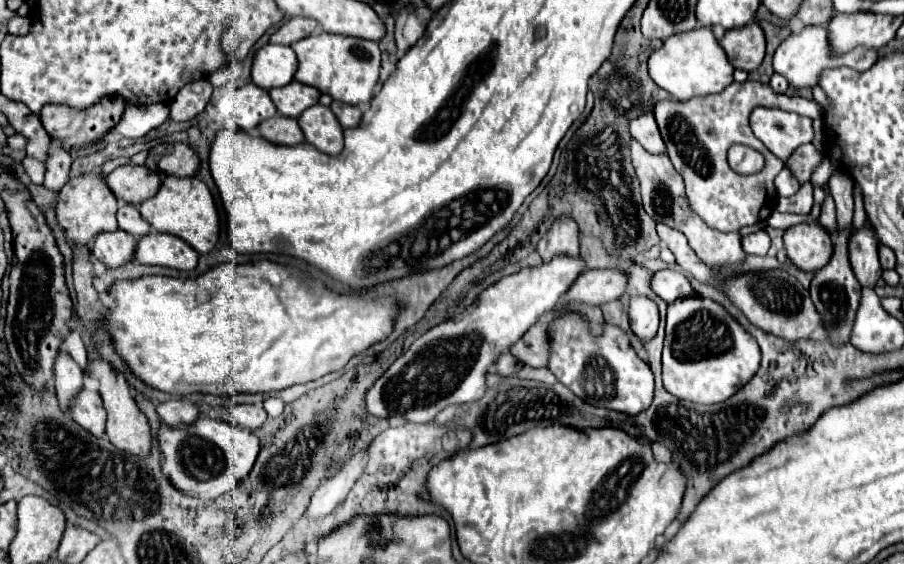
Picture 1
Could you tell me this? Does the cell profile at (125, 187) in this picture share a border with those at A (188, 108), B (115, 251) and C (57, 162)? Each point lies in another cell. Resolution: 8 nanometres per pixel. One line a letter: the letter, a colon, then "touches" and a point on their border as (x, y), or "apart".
A: apart
B: apart
C: apart

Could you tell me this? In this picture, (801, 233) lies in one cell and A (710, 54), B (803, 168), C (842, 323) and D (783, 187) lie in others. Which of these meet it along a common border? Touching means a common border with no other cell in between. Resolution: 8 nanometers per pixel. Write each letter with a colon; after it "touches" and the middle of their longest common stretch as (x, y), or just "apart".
A: apart
B: apart
C: touches (828, 260)
D: apart

